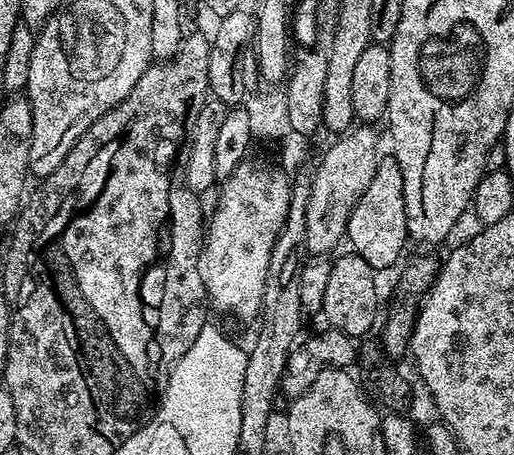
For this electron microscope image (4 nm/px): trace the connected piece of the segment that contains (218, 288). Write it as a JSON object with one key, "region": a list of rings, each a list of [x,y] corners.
{"region":[[[248,159],[242,161],[219,187],[219,201],[209,217],[200,248],[198,271],[212,306],[241,319],[255,320],[263,308],[265,277],[273,243],[288,215],[292,182],[280,166]]]}

